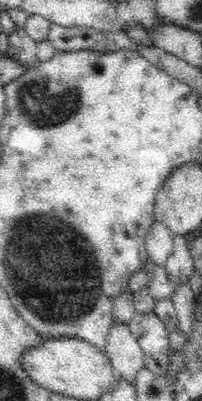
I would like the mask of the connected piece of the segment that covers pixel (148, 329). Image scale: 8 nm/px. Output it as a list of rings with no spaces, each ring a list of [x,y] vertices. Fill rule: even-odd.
[[[154,312],[136,313],[128,325],[144,353],[144,366],[154,374],[166,376],[176,350],[168,344],[170,334],[164,322]]]

